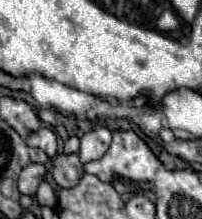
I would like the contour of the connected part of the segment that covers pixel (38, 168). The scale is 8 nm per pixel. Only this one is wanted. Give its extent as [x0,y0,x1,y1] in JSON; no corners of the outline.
[18,163,46,195]

